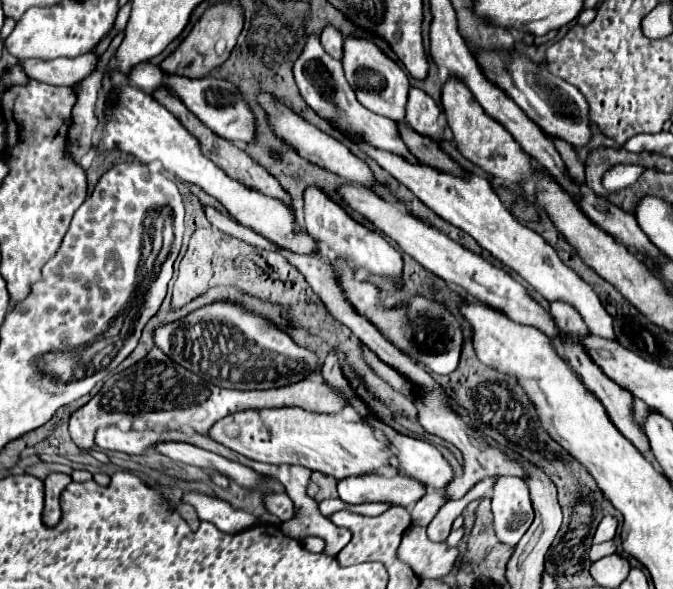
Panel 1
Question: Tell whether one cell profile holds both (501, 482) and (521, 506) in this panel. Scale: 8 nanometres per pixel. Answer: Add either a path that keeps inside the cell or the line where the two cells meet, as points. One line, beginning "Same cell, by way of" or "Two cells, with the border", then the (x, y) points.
Same cell, by way of (525, 501)

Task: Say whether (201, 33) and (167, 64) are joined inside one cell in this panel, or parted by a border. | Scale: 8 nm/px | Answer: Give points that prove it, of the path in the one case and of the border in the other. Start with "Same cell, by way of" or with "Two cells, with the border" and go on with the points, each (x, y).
Same cell, by way of (186, 53)

